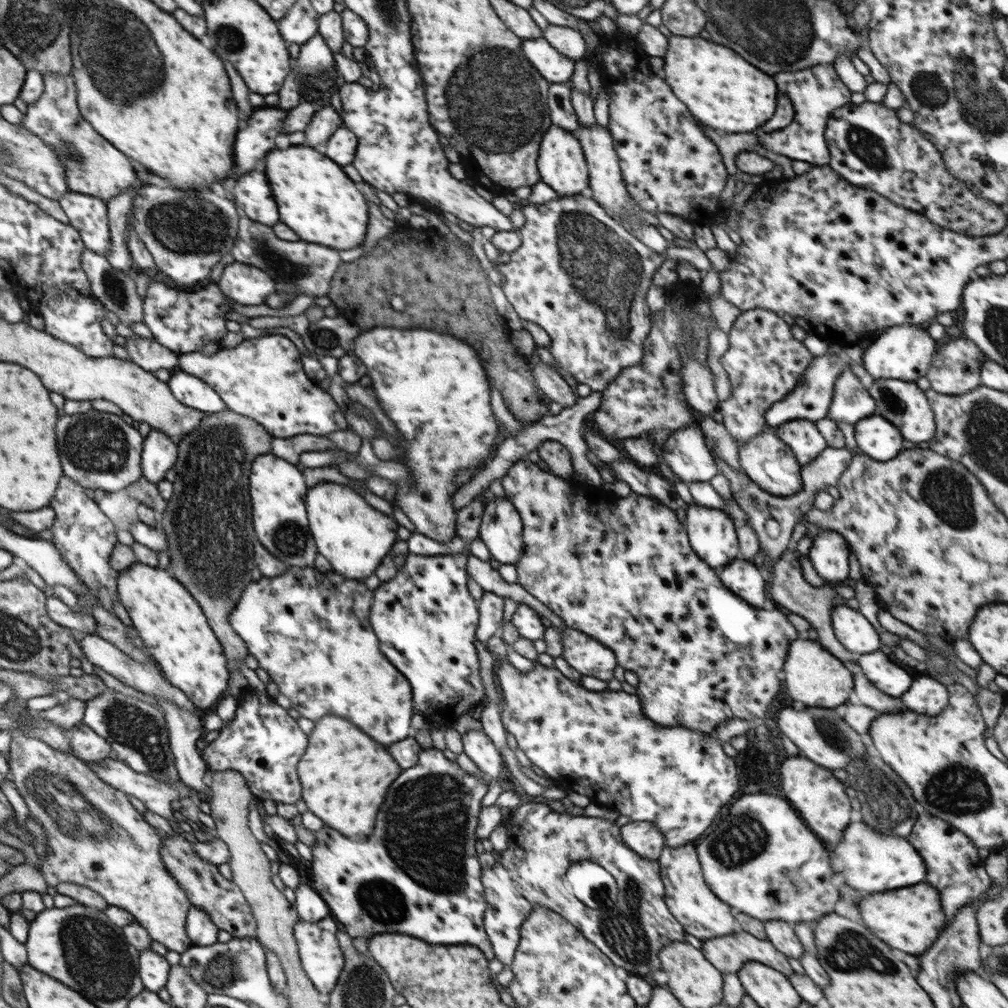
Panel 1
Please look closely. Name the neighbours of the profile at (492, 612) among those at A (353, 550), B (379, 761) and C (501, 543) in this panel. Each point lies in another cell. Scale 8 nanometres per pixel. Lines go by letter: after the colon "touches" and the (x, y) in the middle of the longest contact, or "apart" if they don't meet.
A: apart
B: apart
C: apart

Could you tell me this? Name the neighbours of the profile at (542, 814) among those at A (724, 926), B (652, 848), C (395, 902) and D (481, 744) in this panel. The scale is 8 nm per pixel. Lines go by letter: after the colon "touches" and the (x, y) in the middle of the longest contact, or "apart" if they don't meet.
A: touches (665, 900)
B: touches (630, 848)
C: touches (484, 914)
D: apart

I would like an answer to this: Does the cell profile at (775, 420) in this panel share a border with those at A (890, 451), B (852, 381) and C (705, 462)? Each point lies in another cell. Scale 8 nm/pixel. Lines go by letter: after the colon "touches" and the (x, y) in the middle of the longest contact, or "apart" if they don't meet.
A: apart
B: touches (833, 387)
C: apart

